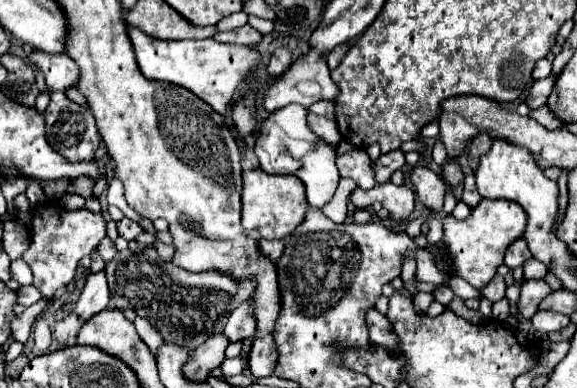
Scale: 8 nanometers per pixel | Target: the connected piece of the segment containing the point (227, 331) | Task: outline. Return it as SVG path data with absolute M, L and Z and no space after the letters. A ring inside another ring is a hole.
M246 301L242 303L240 307L236 307L224 329L222 329L222 335L230 341L230 343L236 343L236 341L246 341L246 339L252 339L254 337L254 331L256 331L256 323L250 315L250 309L252 309L252 301Z

